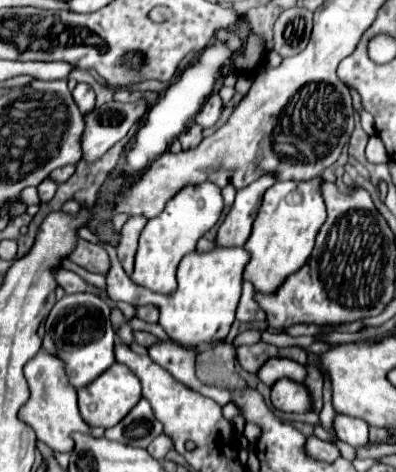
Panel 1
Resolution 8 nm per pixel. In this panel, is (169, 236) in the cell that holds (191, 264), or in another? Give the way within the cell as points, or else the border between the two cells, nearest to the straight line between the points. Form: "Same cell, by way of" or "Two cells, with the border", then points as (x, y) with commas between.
Two cells, with the border (129, 276), (131, 282), (140, 287), (145, 287), (154, 293), (164, 294), (165, 296), (173, 295), (177, 289), (178, 265), (186, 255), (196, 250)

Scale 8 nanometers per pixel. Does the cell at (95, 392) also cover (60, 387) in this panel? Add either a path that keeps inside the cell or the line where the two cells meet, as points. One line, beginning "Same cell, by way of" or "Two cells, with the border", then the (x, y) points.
Two cells, with the border (77, 390), (78, 407), (82, 419), (85, 419), (86, 423), (88, 423), (88, 425), (93, 430)

